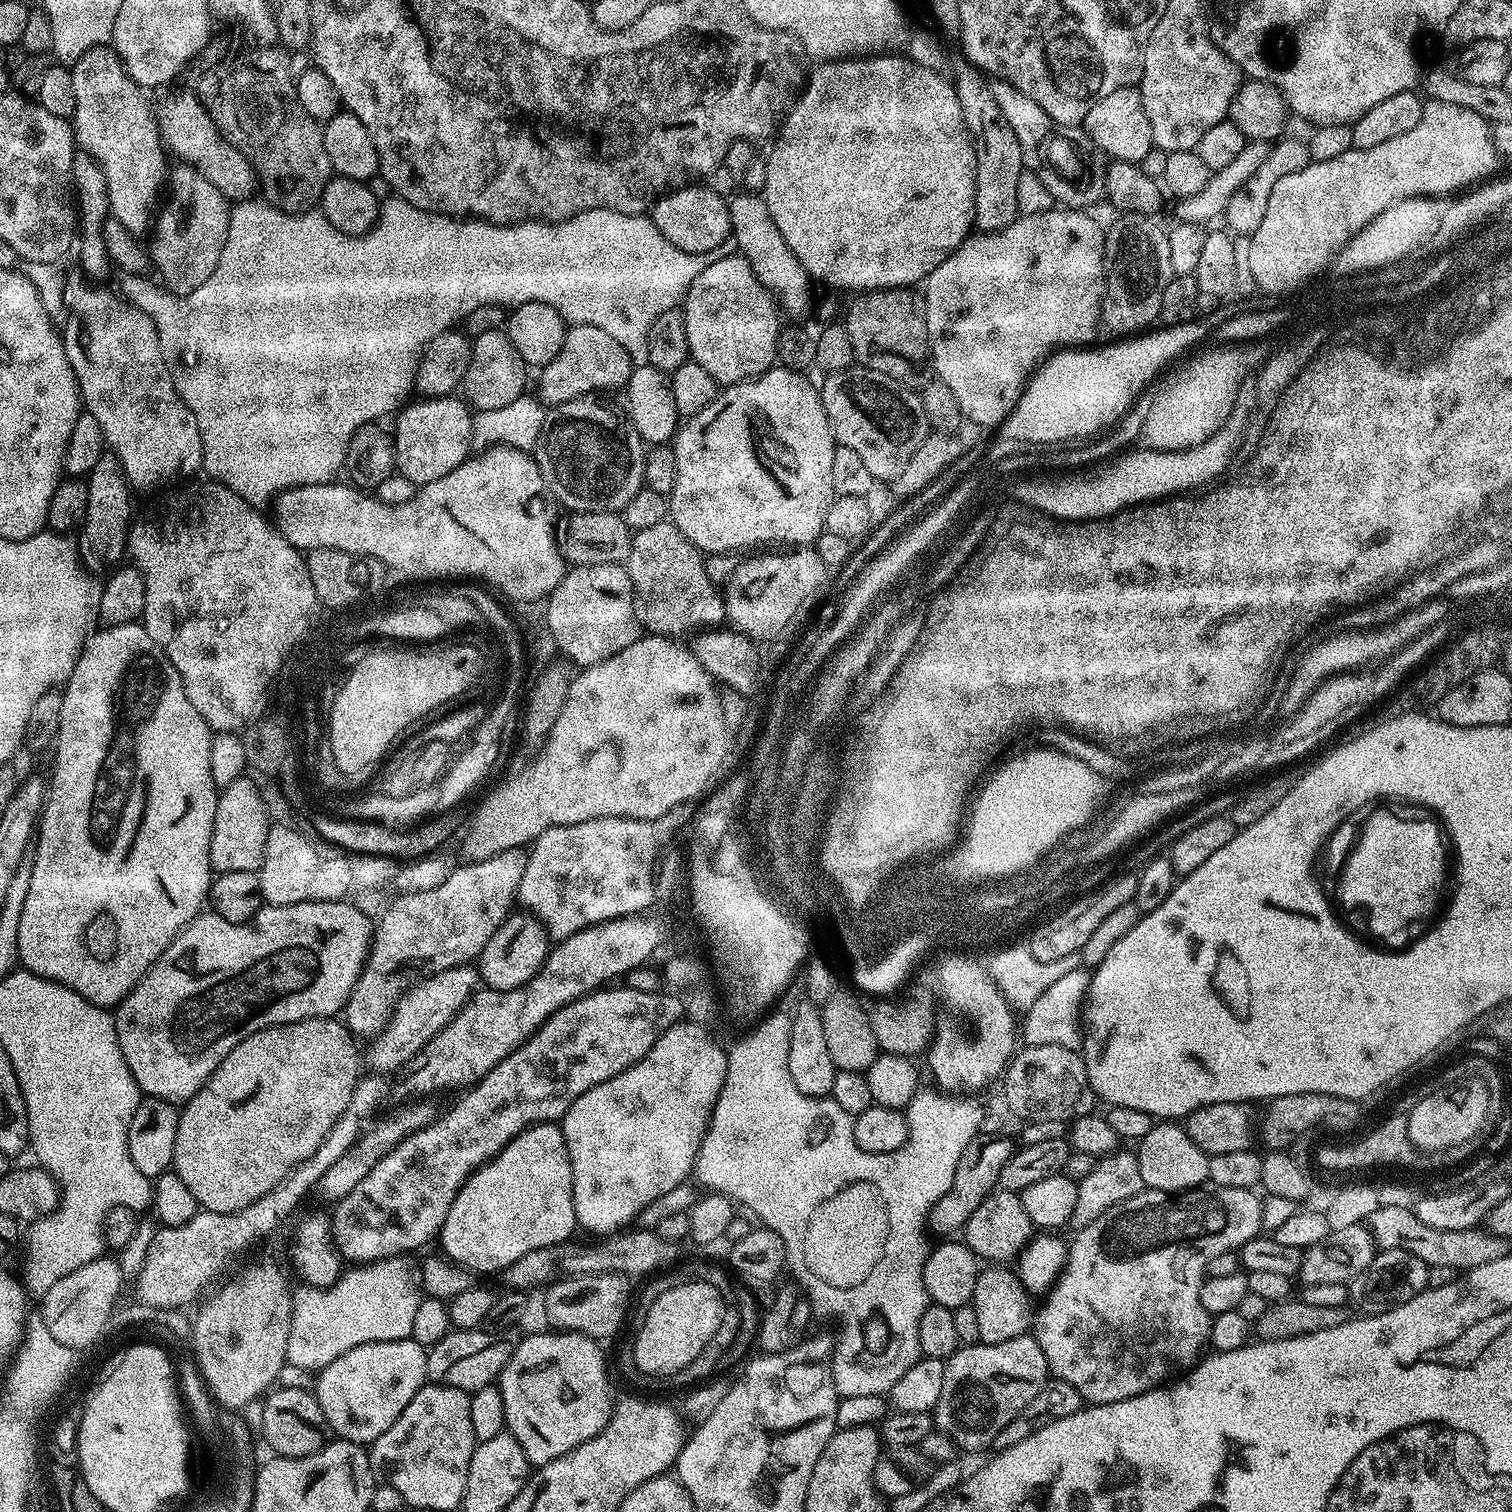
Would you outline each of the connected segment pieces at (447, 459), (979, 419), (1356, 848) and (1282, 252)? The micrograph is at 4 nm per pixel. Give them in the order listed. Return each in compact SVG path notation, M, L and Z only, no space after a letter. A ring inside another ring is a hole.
M455 395L433 396L421 399L421 404L409 403L399 409L394 431L394 447L396 450L396 467L399 475L405 476L411 484L423 486L438 478L446 478L450 470L454 470L465 460L469 459L472 447L472 418L473 413L463 399L456 400Z
M1053 206L1046 212L1019 215L1014 222L1010 222L1010 226L997 232L980 232L969 235L959 248L949 252L946 262L942 262L942 266L938 266L928 275L922 288L922 299L926 314L928 341L932 347L932 367L938 379L946 382L946 386L950 386L950 394L954 394L954 402L958 402L960 415L969 425L992 430L1003 424L1006 417L1014 410L1014 406L1020 401L1020 395L1024 393L1030 377L1049 356L1057 350L1064 350L1069 346L1088 346L1093 343L1091 340L1095 338L1096 331L1101 331L1102 328L1102 305L1106 279L1104 233L1105 229L1102 224L1100 228L1099 222L1094 217L1087 216L1084 212L1071 212L1068 208Z
M1376 792L1376 796L1368 796L1368 800L1360 800L1360 804L1368 812L1368 816L1358 826L1358 832L1352 832L1348 840L1342 838L1338 842L1332 836L1328 836L1330 834L1328 828L1328 832L1320 836L1319 859L1323 862L1317 859L1312 864L1308 864L1308 876L1312 876L1312 884L1316 884L1316 892L1320 892L1320 900L1324 900L1324 908L1328 908L1328 916L1336 920L1336 928L1340 928L1340 932L1344 932L1348 940L1356 940L1356 944L1360 944L1364 952L1376 952L1376 956L1408 956L1412 948L1420 948L1420 944L1424 944L1424 940L1428 940L1428 936L1432 936L1432 932L1436 932L1436 928L1440 928L1440 924L1448 920L1448 912L1452 912L1452 904L1456 904L1456 892L1460 892L1460 848L1456 848L1456 836L1452 836L1452 828L1448 828L1448 820L1444 820L1444 812L1440 812L1440 808L1432 808L1432 804L1424 804L1424 800L1416 800L1416 796L1400 796L1400 792ZM1380 794L1390 810L1378 808L1376 798Z
M1428 100L1418 126L1399 138L1370 146L1370 150L1352 148L1330 162L1310 162L1302 170L1286 174L1270 194L1262 226L1250 237L1250 270L1257 289L1284 294L1288 284L1296 284L1300 276L1312 280L1312 268L1320 266L1332 248L1344 244L1388 200L1408 196L1408 192L1444 192L1444 188L1459 193L1491 177L1496 160L1487 120L1474 110Z

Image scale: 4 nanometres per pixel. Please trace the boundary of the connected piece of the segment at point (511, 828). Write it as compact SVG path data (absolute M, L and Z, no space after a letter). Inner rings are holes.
M651 634L641 635L633 644L630 646L626 646L622 649L618 654L614 654L610 658L606 658L602 661L601 664L595 664L594 666L590 666L589 668L577 671L578 674L575 673L574 679L571 681L569 686L569 694L568 700L565 705L562 706L562 712L558 716L558 720L554 722L553 729L550 730L548 739L543 744L543 747L539 749L535 753L536 761L533 764L528 764L524 769L521 770L517 776L512 776L508 781L505 782L501 788L496 788L492 793L489 794L488 797L485 798L484 801L480 804L480 809L476 812L476 817L471 820L467 825L466 831L463 833L464 836L464 857L465 861L471 862L473 860L485 860L486 858L490 858L494 854L498 854L502 850L510 850L511 848L524 848L525 846L531 845L532 841L538 839L542 833L546 830L550 830L554 826L570 826L571 824L577 824L578 822L586 822L587 820L593 820L594 818L630 818L631 820L659 820L660 817L666 816L672 813L675 813L675 808L679 806L679 804L684 804L687 800L695 801L697 798L703 797L705 793L709 791L717 783L716 775L719 774L720 771L724 768L724 763L728 760L728 735L730 735L730 729L728 727L728 723L724 721L724 711L722 710L722 696L718 691L716 693L716 688L718 689L717 681L713 679L713 676L709 674L706 670L703 669L703 666L699 664L698 658L695 656L693 649L691 647L686 646L683 648L683 643L677 642L675 639L669 638L667 636L653 636Z

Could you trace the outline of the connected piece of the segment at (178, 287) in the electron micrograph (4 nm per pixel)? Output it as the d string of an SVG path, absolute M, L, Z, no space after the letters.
M184 166L176 180L180 183L176 200L188 204L188 221L184 228L180 224L168 224L157 230L150 247L150 260L160 271L163 287L175 296L189 296L206 282L206 278L210 278L210 274L214 274L214 266L218 266L218 258L222 258L222 246L226 246L226 234L230 230L230 202L220 193L218 186L203 179L191 166Z

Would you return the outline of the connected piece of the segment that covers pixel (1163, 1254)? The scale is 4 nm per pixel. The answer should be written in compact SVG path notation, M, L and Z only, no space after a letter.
M1201 1186L1189 1188L1186 1192L1154 1192L1145 1190L1134 1198L1106 1210L1102 1218L1094 1218L1090 1226L1079 1229L1076 1237L1068 1244L1068 1262L1060 1273L1055 1285L1048 1289L1043 1297L1044 1305L1035 1309L1034 1319L1030 1324L1031 1335L1035 1336L1038 1346L1042 1348L1042 1354L1048 1363L1049 1373L1055 1379L1062 1382L1070 1382L1074 1390L1078 1390L1081 1401L1089 1405L1109 1404L1110 1402L1122 1402L1126 1398L1134 1398L1138 1394L1148 1392L1152 1388L1159 1388L1169 1379L1168 1371L1171 1368L1180 1368L1183 1364L1192 1366L1201 1359L1204 1344L1209 1343L1212 1330L1213 1317L1202 1306L1200 1291L1206 1279L1208 1263L1223 1252L1239 1250L1250 1238L1261 1235L1262 1203L1261 1197L1251 1188L1246 1190L1234 1190L1233 1188L1217 1188L1215 1186Z

